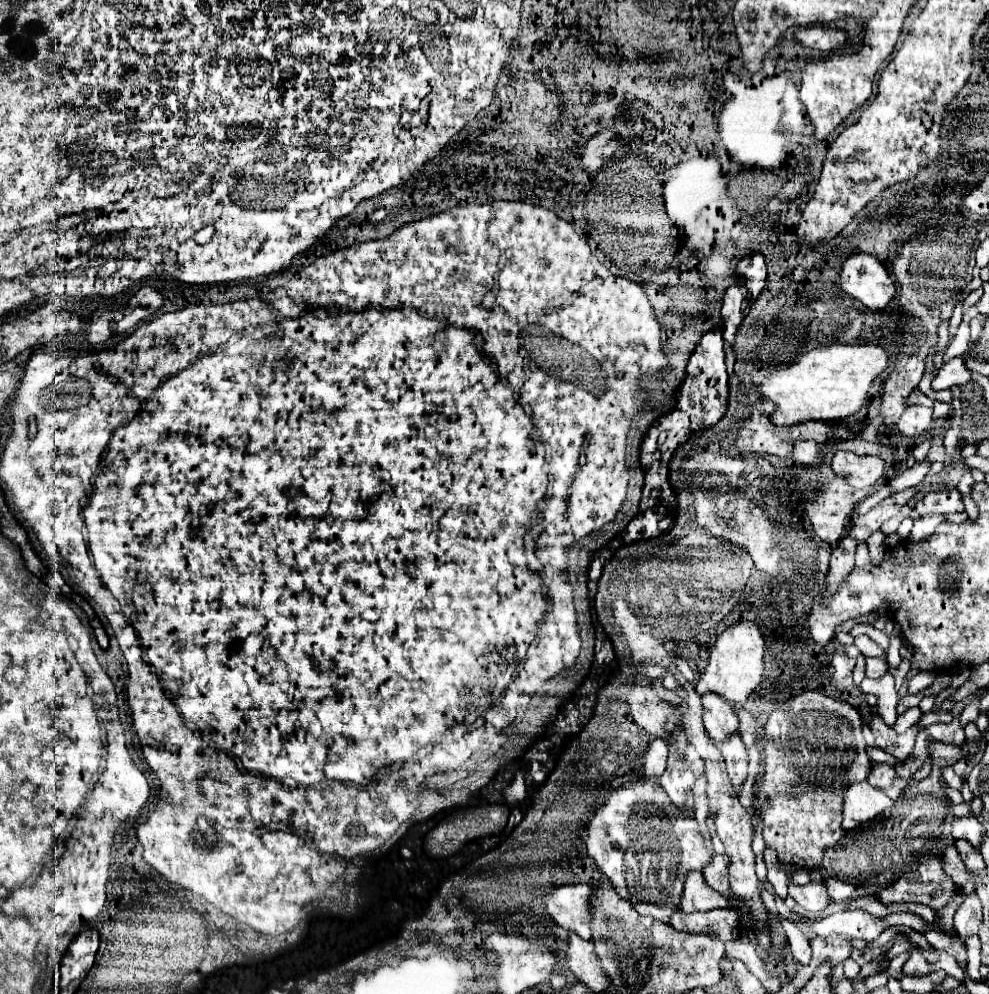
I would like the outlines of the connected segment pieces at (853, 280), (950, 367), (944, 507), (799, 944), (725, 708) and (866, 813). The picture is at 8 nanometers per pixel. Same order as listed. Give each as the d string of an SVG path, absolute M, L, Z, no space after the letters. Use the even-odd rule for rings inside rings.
M852 254L844 262L840 286L870 310L886 310L896 294L888 270L870 254Z
M958 356L958 358L952 358L950 362L946 362L936 380L932 382L932 390L944 390L944 388L952 388L952 386L962 386L962 384L968 384L970 380L970 372L968 368L964 366L964 358Z
M944 490L944 492L928 492L922 500L916 502L914 510L924 514L950 514L950 512L962 512L964 504L960 500L958 490Z
M803 936L795 937L793 941L788 941L793 958L802 965L808 965L811 960L810 942ZM801 938L801 939L800 939ZM800 939L800 941L799 941ZM791 942L791 943L790 943Z
M718 694L702 696L704 702L704 726L706 734L714 744L730 740L738 734L738 716Z
M856 782L846 790L842 826L846 830L856 830L858 826L880 816L892 804L894 802L882 790L876 790L876 786L868 782Z

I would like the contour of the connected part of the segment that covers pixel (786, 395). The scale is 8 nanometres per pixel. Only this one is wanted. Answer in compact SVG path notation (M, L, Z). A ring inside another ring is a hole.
M832 344L804 353L796 363L772 372L770 382L758 392L778 404L770 420L778 426L792 426L810 421L838 422L868 404L868 390L872 382L886 372L890 356L884 348L874 344Z

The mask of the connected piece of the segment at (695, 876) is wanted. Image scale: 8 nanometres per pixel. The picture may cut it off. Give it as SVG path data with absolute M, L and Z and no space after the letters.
M688 872L684 882L684 896L680 902L680 910L684 912L700 912L712 908L726 908L730 906L730 898L712 890L706 882L702 872Z

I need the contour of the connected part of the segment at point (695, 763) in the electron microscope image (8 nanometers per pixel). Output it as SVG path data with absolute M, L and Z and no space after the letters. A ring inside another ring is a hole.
M680 726L674 730L674 740L676 740L676 744L672 748L682 748L686 752L686 758L682 760L682 758L670 754L668 768L660 778L660 786L666 790L666 794L670 796L674 806L684 808L686 806L686 792L694 790L696 778L704 776L706 768L704 760L697 754L695 748L686 744L686 736Z

